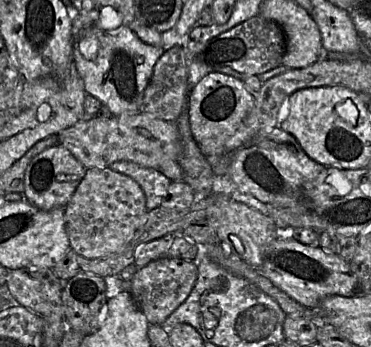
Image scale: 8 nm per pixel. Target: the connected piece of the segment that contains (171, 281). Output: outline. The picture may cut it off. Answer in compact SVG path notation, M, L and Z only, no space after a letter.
M162 256L138 268L129 292L150 325L162 325L165 320L188 298L197 279L197 266L193 261Z

